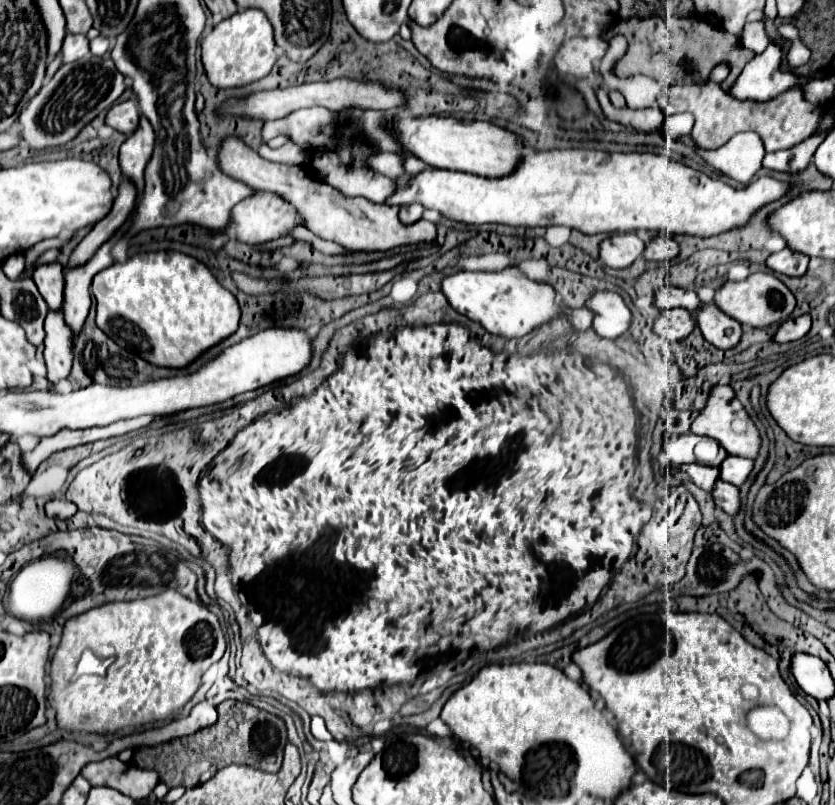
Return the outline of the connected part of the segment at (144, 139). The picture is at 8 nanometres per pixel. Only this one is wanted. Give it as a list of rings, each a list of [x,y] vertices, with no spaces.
[[[141,116],[139,128],[131,136],[127,136],[127,140],[121,144],[119,162],[123,176],[129,178],[139,188],[139,194],[143,190],[143,170],[153,154],[153,144],[155,144],[155,132],[149,120],[145,120],[145,116]]]

